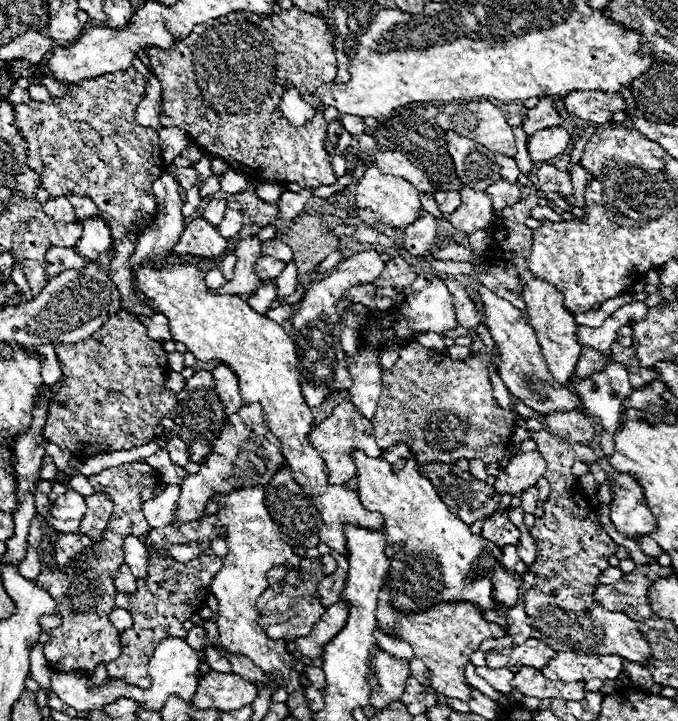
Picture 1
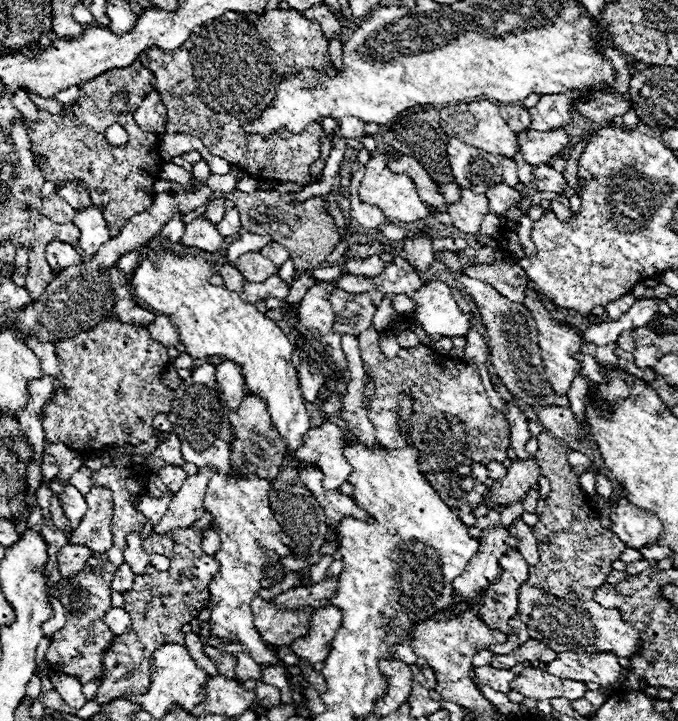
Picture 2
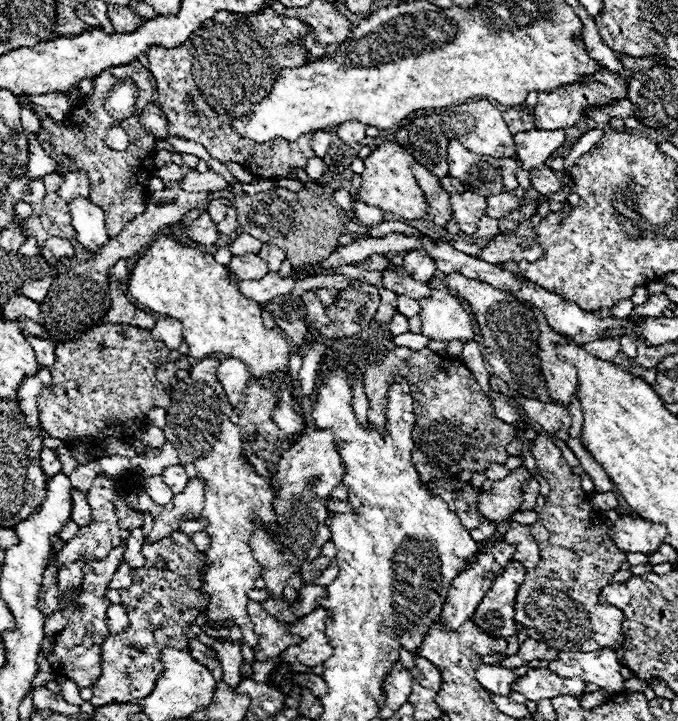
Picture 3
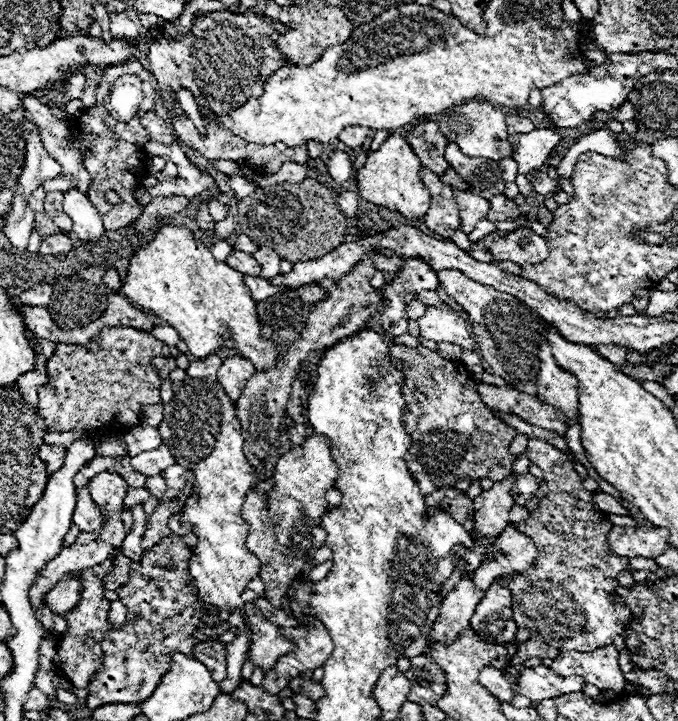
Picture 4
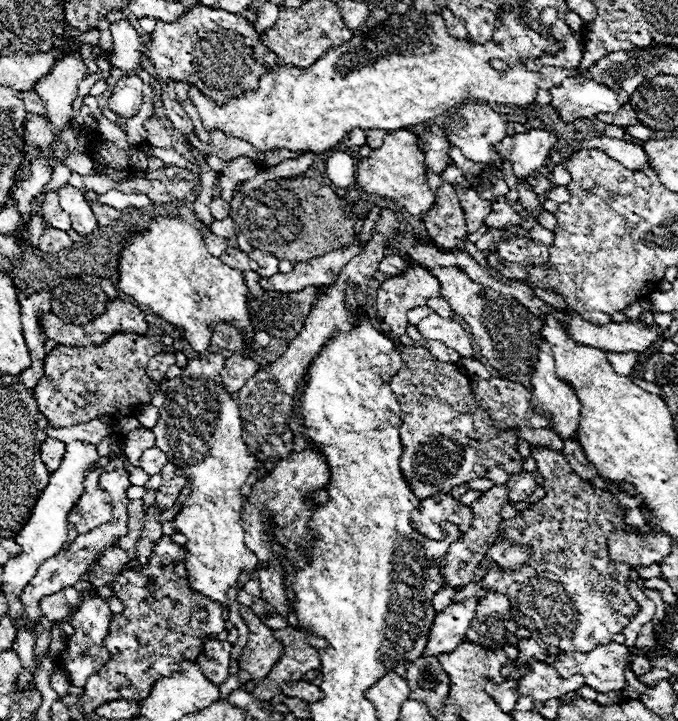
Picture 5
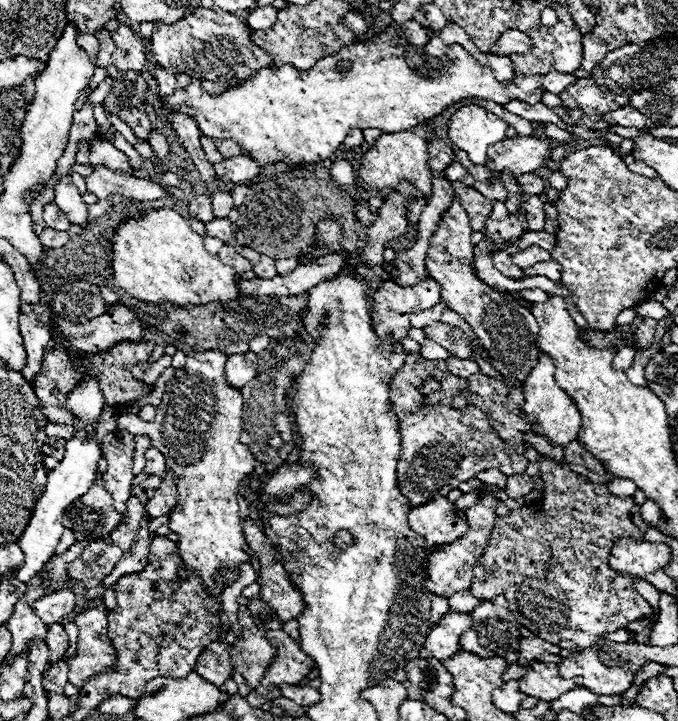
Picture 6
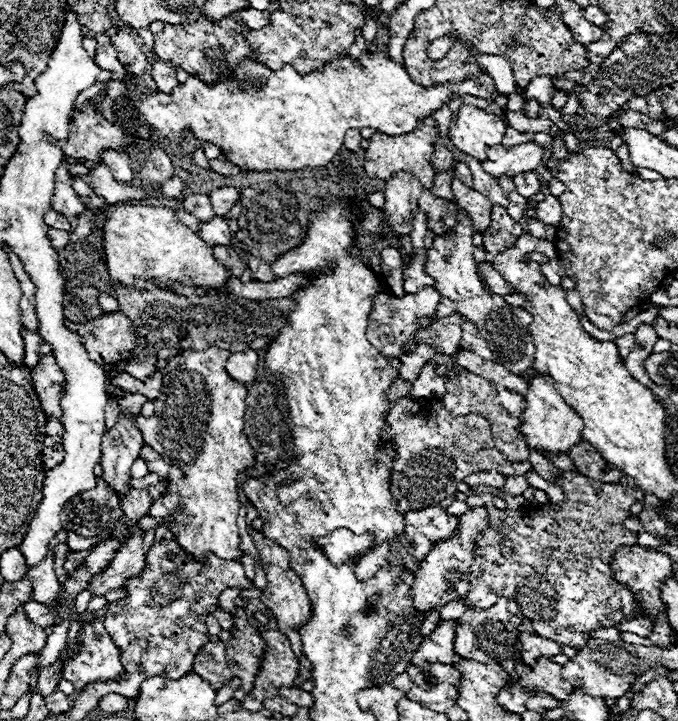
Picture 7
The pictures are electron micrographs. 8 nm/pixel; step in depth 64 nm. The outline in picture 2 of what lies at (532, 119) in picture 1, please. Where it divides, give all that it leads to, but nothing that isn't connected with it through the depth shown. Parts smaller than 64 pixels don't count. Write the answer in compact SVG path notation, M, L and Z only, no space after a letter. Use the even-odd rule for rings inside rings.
M588 90L568 92L568 94L542 94L538 104L530 108L530 130L552 130L564 127L572 120L574 100L586 96Z

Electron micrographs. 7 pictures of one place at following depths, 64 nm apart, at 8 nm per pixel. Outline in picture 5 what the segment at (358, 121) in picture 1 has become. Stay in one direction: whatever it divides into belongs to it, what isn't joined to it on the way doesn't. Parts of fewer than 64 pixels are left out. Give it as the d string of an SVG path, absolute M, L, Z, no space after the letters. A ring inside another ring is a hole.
M360 128L350 130L350 132L342 138L342 142L344 142L348 148L360 148L360 146L366 144L366 132L360 130Z

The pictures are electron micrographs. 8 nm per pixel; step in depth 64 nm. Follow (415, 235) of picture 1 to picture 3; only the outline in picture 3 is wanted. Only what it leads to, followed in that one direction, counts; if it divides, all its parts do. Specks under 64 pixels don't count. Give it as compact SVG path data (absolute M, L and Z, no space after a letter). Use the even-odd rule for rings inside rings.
M414 248L414 250L406 252L404 266L418 282L424 282L424 284L428 284L436 272L436 264L434 264L432 256L422 248Z

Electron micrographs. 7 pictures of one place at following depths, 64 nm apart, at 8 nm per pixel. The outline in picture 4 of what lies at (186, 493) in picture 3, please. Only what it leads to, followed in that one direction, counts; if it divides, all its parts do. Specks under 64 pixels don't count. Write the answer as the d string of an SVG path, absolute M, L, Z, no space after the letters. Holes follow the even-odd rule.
M190 492L182 502L178 498L172 498L168 502L162 502L156 506L150 522L146 524L146 532L144 532L144 538L142 538L142 550L148 550L152 548L156 542L160 542L164 536L170 534L170 528L168 528L168 520L170 516L174 516L176 512L180 512L180 508L186 504L188 498L192 498L194 492Z

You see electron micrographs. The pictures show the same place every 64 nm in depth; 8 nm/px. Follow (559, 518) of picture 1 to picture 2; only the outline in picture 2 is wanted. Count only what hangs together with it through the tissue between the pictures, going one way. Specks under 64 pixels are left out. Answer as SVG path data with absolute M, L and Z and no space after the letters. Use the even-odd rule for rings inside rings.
M542 432L536 436L538 440L538 452L536 458L540 460L540 468L544 470L544 478L550 480L552 492L546 498L544 512L540 514L540 520L534 525L534 536L538 540L538 550L540 550L540 562L536 566L530 566L530 578L526 584L520 588L518 596L518 612L524 618L522 620L528 628L536 630L542 640L554 640L548 642L548 646L556 652L612 652L620 658L632 658L640 650L640 632L630 624L624 622L622 614L618 610L608 610L602 608L600 604L594 604L594 590L600 588L606 580L606 574L612 570L612 562L620 558L622 550L626 548L616 534L600 526L598 516L592 512L592 506L588 502L588 496L582 492L578 484L578 476L572 472L570 462L568 462L568 448L558 442L552 434Z

